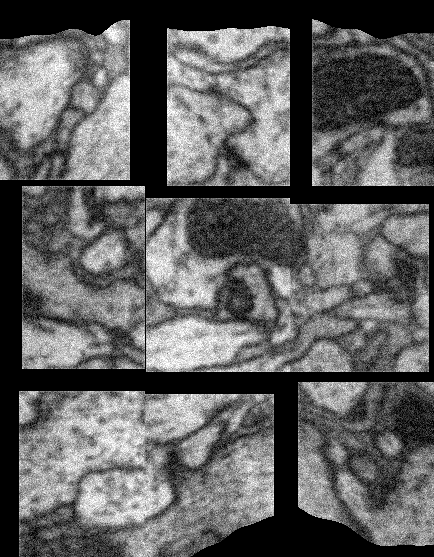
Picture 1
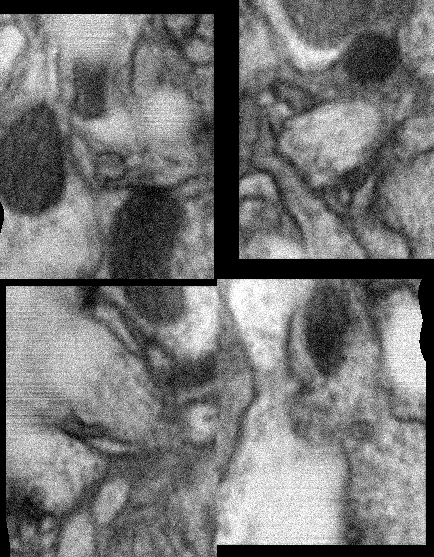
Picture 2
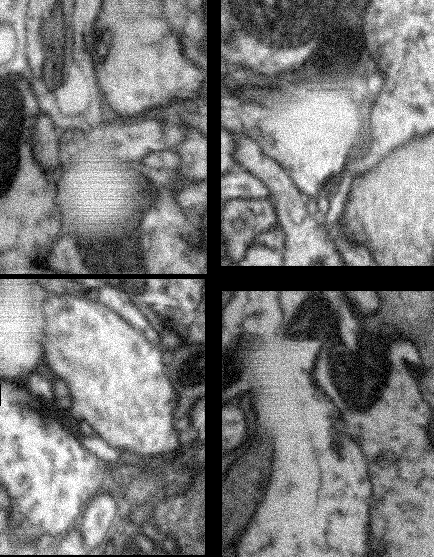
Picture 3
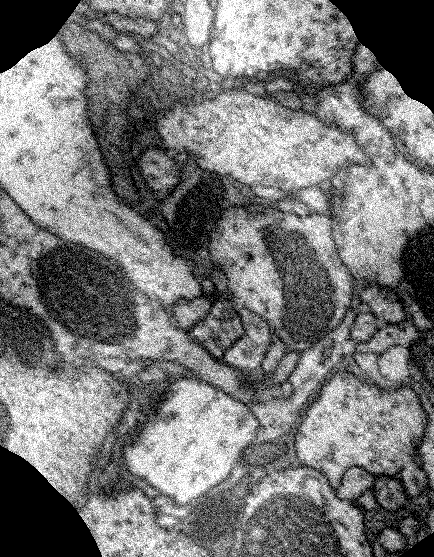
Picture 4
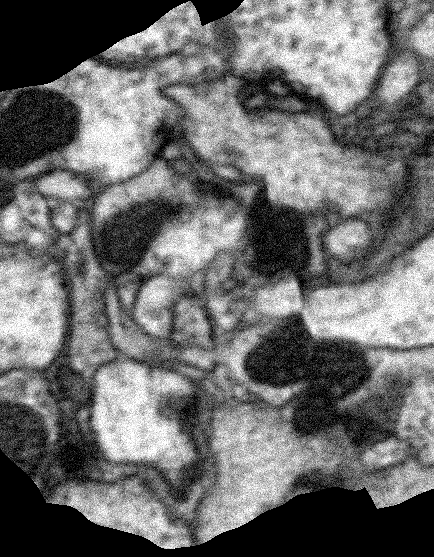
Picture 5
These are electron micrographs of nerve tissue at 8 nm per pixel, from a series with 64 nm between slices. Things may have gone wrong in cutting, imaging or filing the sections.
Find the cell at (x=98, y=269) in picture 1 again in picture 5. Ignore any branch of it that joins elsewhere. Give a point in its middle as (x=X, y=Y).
(x=346, y=242)

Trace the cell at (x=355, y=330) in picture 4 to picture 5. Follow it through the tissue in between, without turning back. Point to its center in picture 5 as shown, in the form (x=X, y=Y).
(x=64, y=219)

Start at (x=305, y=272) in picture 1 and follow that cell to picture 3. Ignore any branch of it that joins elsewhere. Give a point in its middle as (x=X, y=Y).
(x=166, y=160)

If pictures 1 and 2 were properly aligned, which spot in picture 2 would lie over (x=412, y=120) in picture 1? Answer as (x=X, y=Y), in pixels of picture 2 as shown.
(x=67, y=108)

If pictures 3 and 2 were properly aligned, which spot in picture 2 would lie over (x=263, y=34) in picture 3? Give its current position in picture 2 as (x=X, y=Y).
(x=302, y=33)

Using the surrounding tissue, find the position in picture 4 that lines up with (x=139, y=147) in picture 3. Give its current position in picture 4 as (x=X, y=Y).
(x=310, y=365)

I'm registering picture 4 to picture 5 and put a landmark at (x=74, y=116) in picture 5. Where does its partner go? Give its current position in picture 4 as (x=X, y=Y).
(x=421, y=238)

